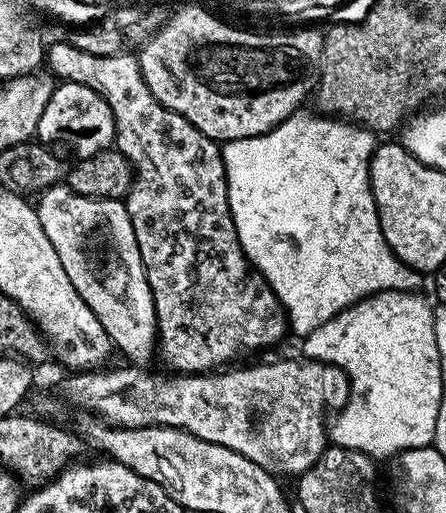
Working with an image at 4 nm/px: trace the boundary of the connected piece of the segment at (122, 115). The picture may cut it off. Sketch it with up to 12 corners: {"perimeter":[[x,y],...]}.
{"perimeter":[[52,42],[100,91],[159,357],[208,374],[288,316],[238,240],[221,147],[135,53]]}

